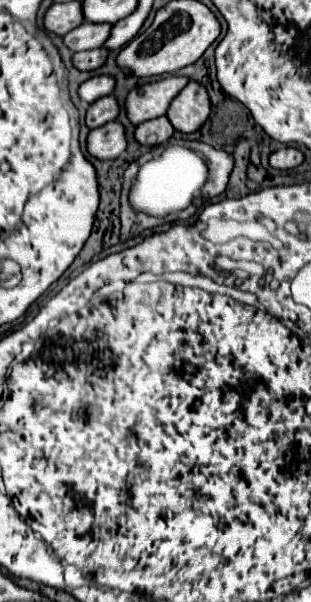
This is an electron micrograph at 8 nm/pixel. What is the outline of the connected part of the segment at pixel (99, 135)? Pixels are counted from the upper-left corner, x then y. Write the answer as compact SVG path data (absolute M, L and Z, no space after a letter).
M114 120L110 124L104 124L102 128L94 128L88 136L88 152L100 160L114 160L126 150L126 128Z

